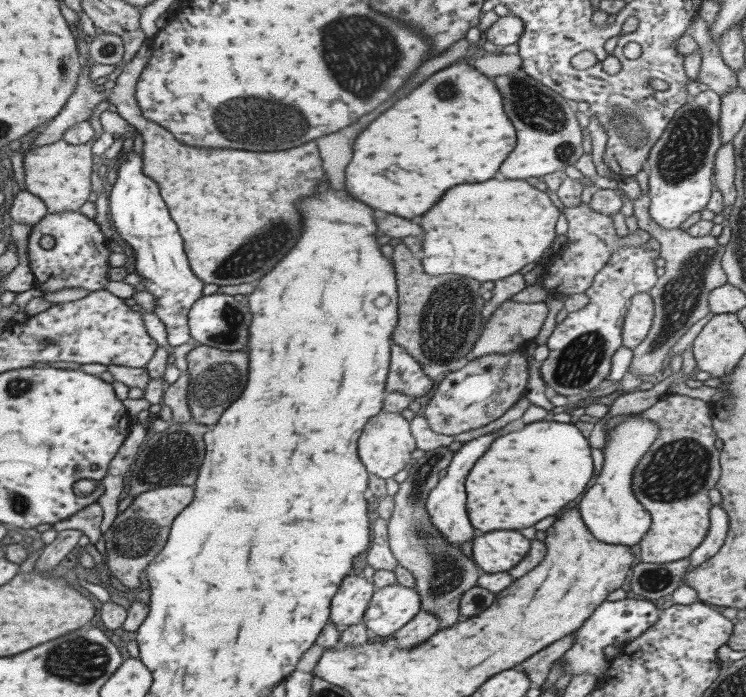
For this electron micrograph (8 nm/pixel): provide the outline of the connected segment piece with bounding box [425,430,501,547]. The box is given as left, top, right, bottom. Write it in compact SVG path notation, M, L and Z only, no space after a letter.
M496 430L483 436L478 436L467 442L464 442L459 449L453 453L451 461L447 464L445 470L445 476L439 478L437 485L431 488L427 500L425 500L425 510L427 516L430 516L431 525L441 533L443 539L447 539L447 543L456 544L460 547L461 542L469 541L469 538L473 538L473 528L469 526L469 520L467 520L467 514L465 514L465 492L464 482L467 472L471 470L473 462L483 454L483 450L487 450L491 441L494 441L501 432Z

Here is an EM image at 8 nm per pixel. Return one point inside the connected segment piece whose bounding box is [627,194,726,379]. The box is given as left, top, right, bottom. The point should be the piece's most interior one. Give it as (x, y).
(692, 268)

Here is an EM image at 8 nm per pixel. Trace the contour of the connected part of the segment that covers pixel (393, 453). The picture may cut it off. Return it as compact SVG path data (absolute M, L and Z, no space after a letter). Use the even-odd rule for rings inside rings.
M380 410L366 422L356 442L358 458L365 467L365 471L383 481L392 479L393 475L405 468L415 448L409 423L401 417L399 412L385 412L384 410Z

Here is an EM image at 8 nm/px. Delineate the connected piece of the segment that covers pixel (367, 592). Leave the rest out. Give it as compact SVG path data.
M352 572L342 578L335 596L331 598L328 622L338 631L357 624L372 598L374 586L360 575Z

